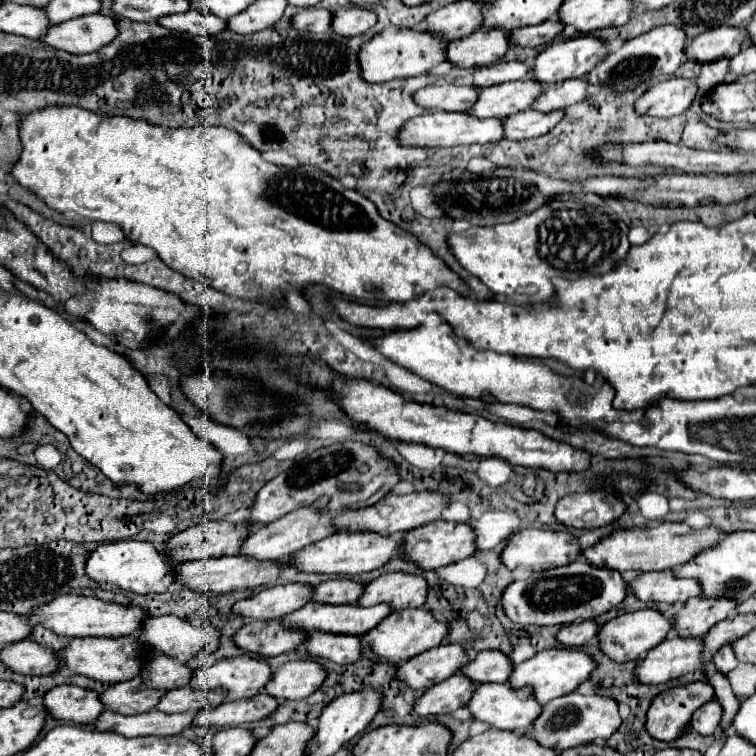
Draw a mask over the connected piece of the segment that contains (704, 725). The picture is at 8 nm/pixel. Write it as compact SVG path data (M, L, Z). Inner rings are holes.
M711 699L693 713L691 727L701 735L713 735L715 729L721 727L721 719L723 719L723 707L717 699Z

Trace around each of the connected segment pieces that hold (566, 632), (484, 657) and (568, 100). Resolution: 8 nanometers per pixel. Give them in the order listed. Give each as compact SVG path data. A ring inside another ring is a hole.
M585 619L585 621L575 621L569 623L565 627L561 627L561 631L557 633L557 639L565 645L565 647L579 647L587 641L591 641L593 637L597 637L599 633L599 625L595 619Z
M481 651L473 661L465 665L465 671L461 673L477 683L507 683L509 675L513 673L513 667L515 663L509 659L509 655L501 651Z
M565 79L561 83L551 83L545 89L545 95L533 103L533 109L537 111L553 111L553 109L565 109L569 105L575 105L591 95L595 87L589 83L589 79Z

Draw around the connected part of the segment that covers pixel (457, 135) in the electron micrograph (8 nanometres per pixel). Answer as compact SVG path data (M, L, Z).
M429 111L425 115L419 115L405 123L405 127L399 133L399 139L405 145L419 145L419 147L451 147L451 145L471 145L471 143L495 143L505 137L503 121L493 119L479 119L475 115L463 113L451 113L451 111Z

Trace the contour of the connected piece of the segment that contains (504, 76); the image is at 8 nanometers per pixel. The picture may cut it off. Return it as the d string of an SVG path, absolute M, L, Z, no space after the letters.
M499 61L489 67L481 67L475 71L475 85L479 89L499 85L505 81L515 81L515 79L527 79L533 75L533 69L523 63L523 61Z

